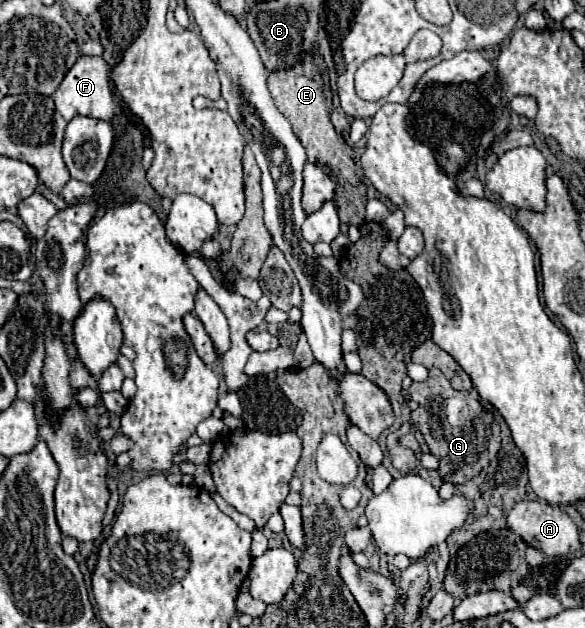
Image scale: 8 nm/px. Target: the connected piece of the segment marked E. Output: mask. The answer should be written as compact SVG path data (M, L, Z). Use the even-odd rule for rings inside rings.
M313 50L305 56L303 64L295 66L293 70L289 72L271 72L269 74L269 92L275 100L275 106L279 108L281 114L285 114L285 118L291 122L293 126L293 132L297 134L299 142L305 146L307 150L307 160L311 164L317 164L317 166L323 166L327 168L329 176L337 182L343 182L343 184L361 184L359 176L355 174L355 162L351 158L353 154L353 148L345 144L343 136L339 136L329 120L329 110L333 108L331 104L331 90L329 90L329 76L327 76L327 66L325 62L321 60L319 52Z

